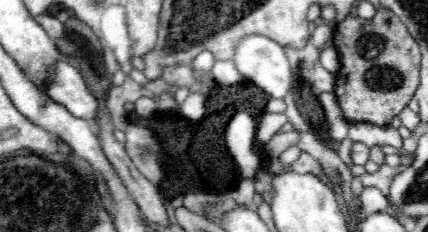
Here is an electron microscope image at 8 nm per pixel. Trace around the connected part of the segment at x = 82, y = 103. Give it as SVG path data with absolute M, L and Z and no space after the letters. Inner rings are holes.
M60 59L56 63L52 81L48 85L48 95L64 105L74 117L86 121L98 121L98 99L88 89L82 71L72 65L68 59Z

